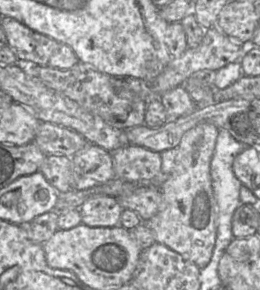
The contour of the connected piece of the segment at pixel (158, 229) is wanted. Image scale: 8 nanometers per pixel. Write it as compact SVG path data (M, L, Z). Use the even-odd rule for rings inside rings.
M202 123L183 135L176 147L175 167L159 186L163 199L160 210L142 222L151 229L156 243L179 253L199 269L210 262L217 236L218 206L212 189L210 163L218 133L215 125Z

